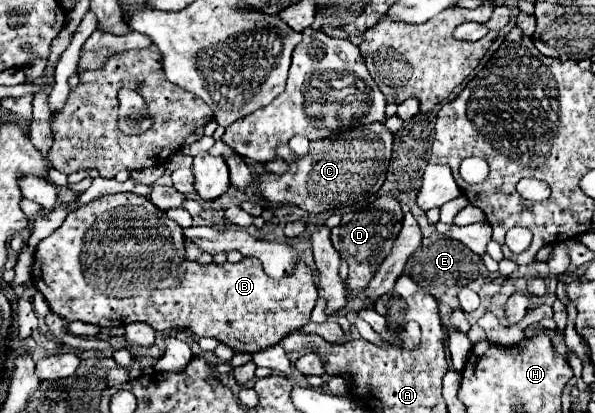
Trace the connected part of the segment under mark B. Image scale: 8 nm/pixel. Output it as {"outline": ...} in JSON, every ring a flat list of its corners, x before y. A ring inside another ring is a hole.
{"outline":[[110,193,72,211,60,229,38,243,32,265,32,283,44,295,50,309,68,321,82,321,98,327,124,327,142,321,156,331,190,327,196,337,214,337,234,351,244,353,268,349,280,343,288,333,302,329,318,299,310,267,304,261,298,263,292,275,278,281,268,277,260,267,260,261,252,257,234,265,194,263,194,279,180,279,180,261,184,261,184,237,178,223,170,221,166,213,154,207,146,197,136,193],[132,213,136,213,136,217,128,219]]}

